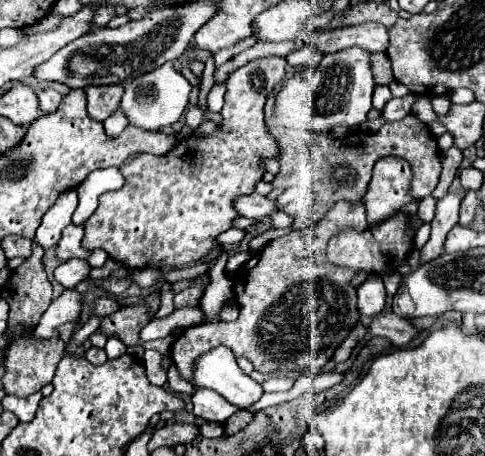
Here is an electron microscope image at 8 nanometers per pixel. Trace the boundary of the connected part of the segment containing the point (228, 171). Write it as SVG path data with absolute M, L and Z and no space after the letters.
M271 56L271 58L253 60L247 66L235 70L225 84L227 88L225 104L219 112L223 122L217 124L217 130L209 138L191 134L179 140L175 148L163 156L141 152L125 160L125 164L119 166L125 178L123 188L99 196L97 210L83 224L85 236L81 240L81 246L89 252L101 248L107 252L109 258L133 270L151 268L151 266L183 268L191 262L203 260L213 248L217 248L219 246L217 236L229 230L233 226L233 220L239 216L239 212L233 206L235 198L253 194L255 184L265 174L263 160L279 158L279 146L277 140L267 130L263 118L263 106L269 92L283 80L285 66L287 66L285 58Z

